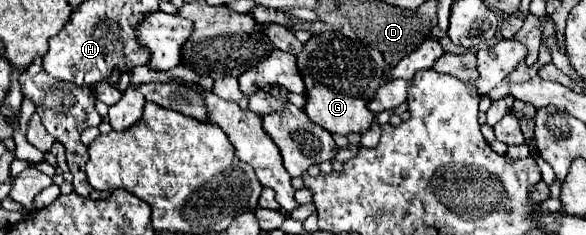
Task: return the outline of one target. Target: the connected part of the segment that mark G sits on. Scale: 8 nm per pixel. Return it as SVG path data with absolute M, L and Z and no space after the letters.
M335 31L313 35L303 45L303 51L297 53L297 69L307 89L307 105L303 107L307 117L329 133L349 135L367 131L373 121L367 103L383 81L383 65L383 55L369 45L355 43Z

